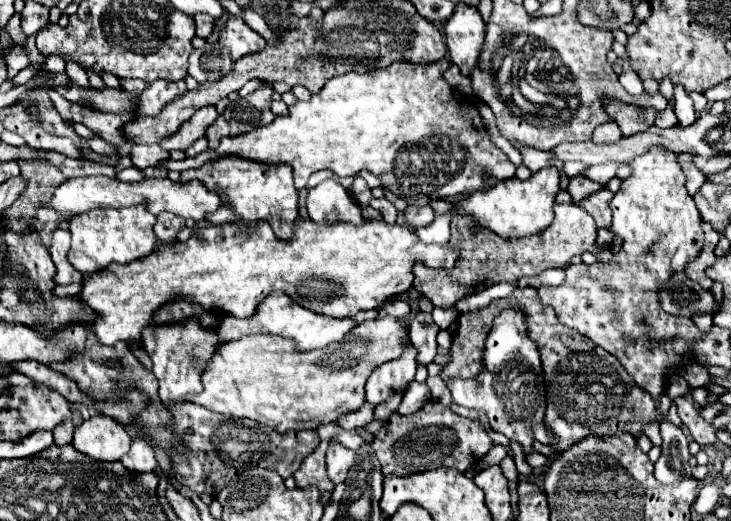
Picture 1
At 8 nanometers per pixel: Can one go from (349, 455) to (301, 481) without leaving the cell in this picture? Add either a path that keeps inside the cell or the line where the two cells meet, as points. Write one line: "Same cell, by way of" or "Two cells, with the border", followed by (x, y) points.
Two cells, with the border (328, 443), (325, 457), (325, 461), (327, 464), (327, 475), (328, 478), (332, 481), (332, 484), (334, 484), (335, 486)

